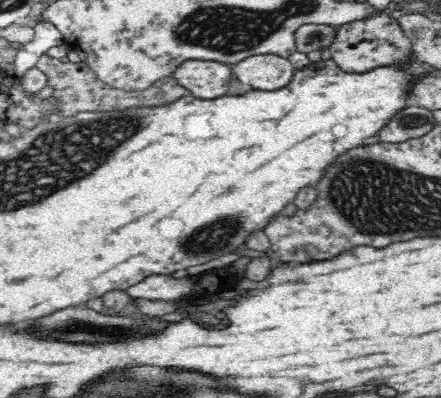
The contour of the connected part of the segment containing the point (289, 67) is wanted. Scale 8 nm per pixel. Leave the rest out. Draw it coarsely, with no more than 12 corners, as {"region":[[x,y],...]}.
{"region":[[253,55],[235,64],[237,81],[281,89],[296,69],[287,58]]}

